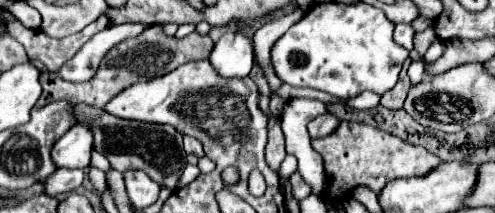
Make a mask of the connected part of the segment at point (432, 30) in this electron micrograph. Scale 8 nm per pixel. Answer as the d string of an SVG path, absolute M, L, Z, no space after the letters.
M430 23L424 31L420 31L420 33L414 35L414 49L424 55L426 47L432 43L432 39L436 39L436 25L434 23Z

